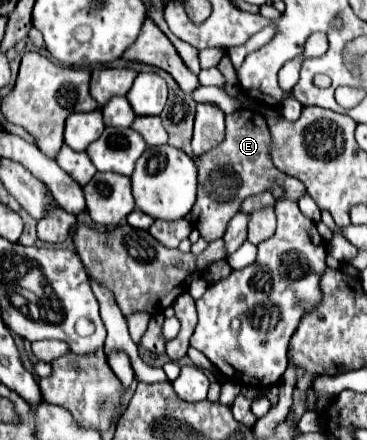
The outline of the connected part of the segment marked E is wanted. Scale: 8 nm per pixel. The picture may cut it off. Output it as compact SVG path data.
M236 110L234 114L226 116L224 142L212 152L208 152L206 156L200 156L200 160L196 160L198 200L190 212L190 222L198 228L202 238L198 238L198 242L192 244L194 254L200 254L208 242L224 236L228 220L240 210L240 204L244 198L248 198L250 194L271 191L272 183L278 178L279 184L285 190L282 199L299 200L307 193L302 182L281 173L274 167L270 160L270 148L272 148L272 136L262 114L252 110Z

